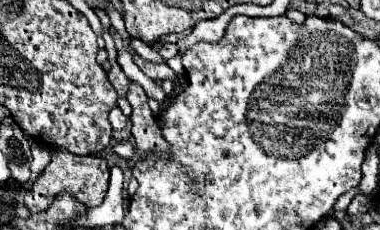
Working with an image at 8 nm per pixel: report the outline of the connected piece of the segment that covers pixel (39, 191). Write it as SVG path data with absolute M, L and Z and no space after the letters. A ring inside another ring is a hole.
M53 150L51 164L39 176L33 190L25 192L25 206L33 214L45 212L59 194L69 194L87 206L99 206L107 194L107 186L109 186L109 166L105 160L101 160L99 156L75 156L67 150Z

